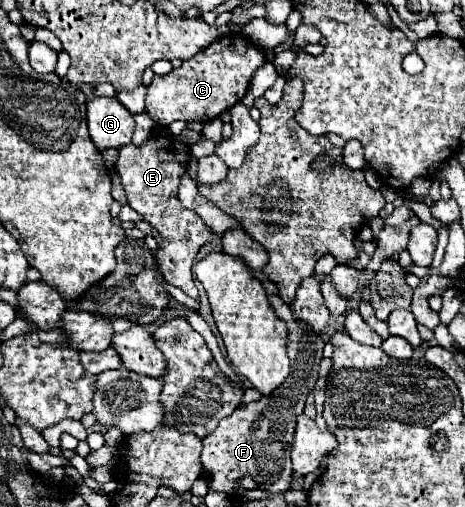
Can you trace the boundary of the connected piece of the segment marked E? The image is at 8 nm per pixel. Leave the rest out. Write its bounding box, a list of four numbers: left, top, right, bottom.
[116,134,212,298]

